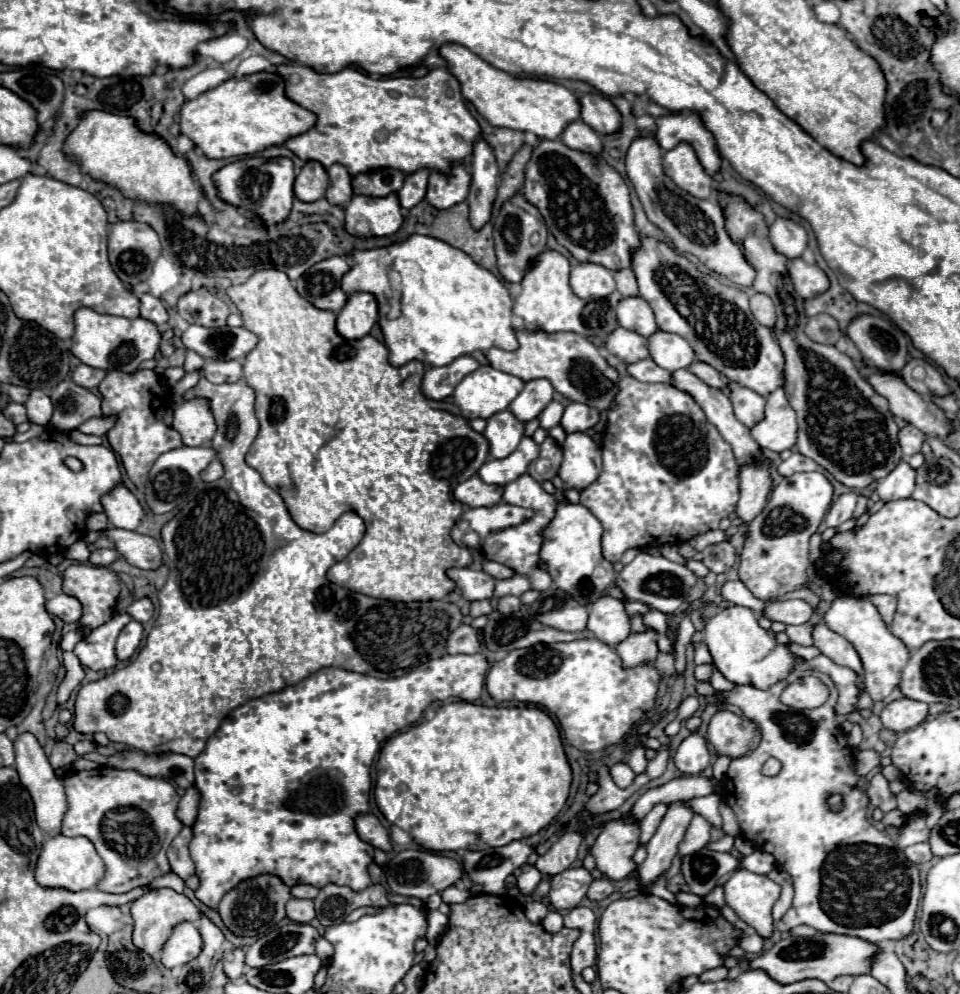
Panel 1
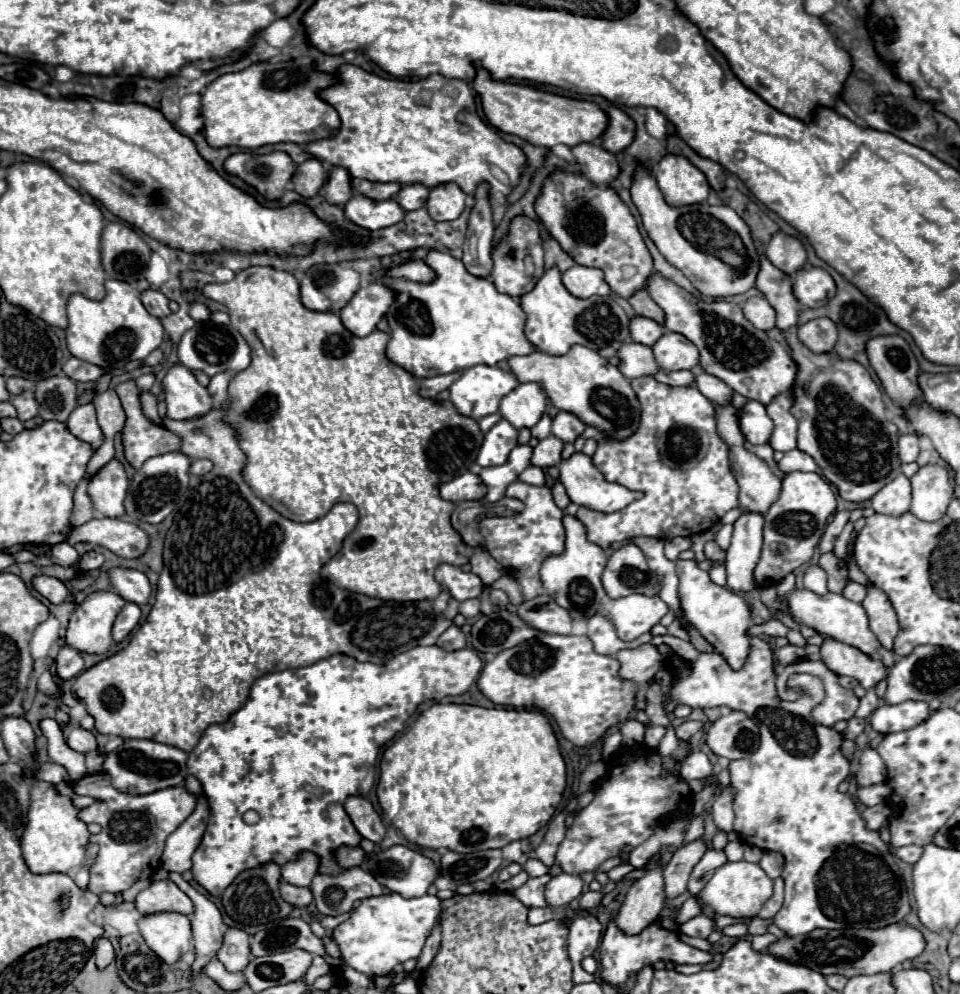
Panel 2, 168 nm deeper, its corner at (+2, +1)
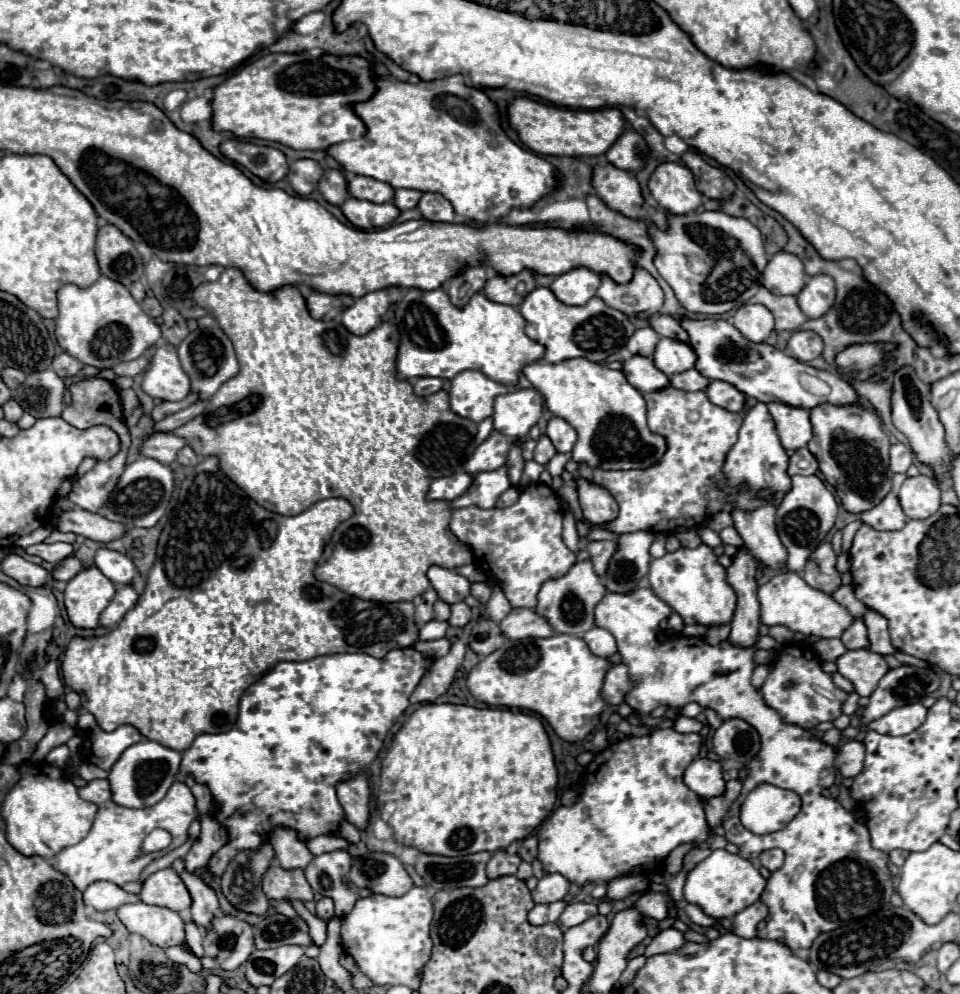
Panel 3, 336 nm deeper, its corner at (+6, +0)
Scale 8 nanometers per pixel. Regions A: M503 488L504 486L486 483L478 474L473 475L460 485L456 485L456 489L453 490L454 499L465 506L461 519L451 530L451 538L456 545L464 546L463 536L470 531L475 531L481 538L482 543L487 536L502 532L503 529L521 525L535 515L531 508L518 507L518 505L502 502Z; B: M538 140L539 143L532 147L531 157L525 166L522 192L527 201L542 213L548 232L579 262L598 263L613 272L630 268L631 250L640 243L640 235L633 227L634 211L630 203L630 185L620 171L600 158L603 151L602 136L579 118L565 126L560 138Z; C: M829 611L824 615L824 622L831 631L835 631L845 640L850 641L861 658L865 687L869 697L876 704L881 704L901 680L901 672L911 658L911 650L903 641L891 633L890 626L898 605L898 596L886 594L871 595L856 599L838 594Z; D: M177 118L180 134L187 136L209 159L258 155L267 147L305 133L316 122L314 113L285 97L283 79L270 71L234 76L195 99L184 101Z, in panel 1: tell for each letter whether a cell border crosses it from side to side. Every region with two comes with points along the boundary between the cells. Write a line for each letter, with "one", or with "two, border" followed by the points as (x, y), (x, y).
A: two, border (501, 502), (491, 506), (465, 508)
B: two, border (560, 137), (572, 148), (592, 152), (599, 156)
C: two, border (868, 597), (868, 600), (876, 608), (879, 616), (889, 626)
D: one

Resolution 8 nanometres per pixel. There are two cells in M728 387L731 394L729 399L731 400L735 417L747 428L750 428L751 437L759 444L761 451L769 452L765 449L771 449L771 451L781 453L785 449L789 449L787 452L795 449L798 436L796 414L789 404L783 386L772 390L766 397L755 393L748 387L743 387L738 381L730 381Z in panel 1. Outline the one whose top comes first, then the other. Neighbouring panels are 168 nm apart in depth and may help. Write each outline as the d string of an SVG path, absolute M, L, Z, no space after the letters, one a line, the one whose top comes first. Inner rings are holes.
M730 381L728 387L731 394L729 399L738 421L750 428L756 421L763 418L766 397L755 393L748 387L743 387L738 381Z
M783 386L766 395L764 416L750 427L751 437L763 452L793 451L798 436L795 410L792 409Z

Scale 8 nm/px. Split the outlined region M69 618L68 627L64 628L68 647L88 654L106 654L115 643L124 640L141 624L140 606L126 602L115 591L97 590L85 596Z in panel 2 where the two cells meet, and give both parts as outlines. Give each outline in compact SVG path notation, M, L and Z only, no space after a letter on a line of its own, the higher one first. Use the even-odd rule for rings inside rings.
M97 590L85 596L85 600L78 604L75 612L69 618L68 627L64 628L68 647L77 649L78 652L88 654L106 654L114 644L112 627L117 613L125 606L126 601L115 591Z
M126 602L121 611L117 613L116 619L112 627L113 641L120 642L141 624L140 606L133 602Z

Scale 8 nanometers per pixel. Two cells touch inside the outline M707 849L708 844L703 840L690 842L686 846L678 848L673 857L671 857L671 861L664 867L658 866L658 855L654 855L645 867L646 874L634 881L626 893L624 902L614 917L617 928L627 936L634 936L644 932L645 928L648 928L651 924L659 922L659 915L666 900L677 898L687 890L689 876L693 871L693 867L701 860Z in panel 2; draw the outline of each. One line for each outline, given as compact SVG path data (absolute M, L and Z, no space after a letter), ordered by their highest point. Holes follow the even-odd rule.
M703 840L690 842L678 848L671 857L671 861L662 867L664 893L666 899L677 898L687 890L689 876L693 867L701 860L708 849L708 844Z
M654 855L645 867L646 874L632 883L614 917L617 928L627 936L644 932L645 928L659 922L659 915L667 899L664 893L663 869L657 862L658 855Z

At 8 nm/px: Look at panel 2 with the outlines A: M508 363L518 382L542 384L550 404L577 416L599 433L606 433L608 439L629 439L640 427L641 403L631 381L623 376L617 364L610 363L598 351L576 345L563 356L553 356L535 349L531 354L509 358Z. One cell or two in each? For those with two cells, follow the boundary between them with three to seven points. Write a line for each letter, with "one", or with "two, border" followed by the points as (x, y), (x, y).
A: one

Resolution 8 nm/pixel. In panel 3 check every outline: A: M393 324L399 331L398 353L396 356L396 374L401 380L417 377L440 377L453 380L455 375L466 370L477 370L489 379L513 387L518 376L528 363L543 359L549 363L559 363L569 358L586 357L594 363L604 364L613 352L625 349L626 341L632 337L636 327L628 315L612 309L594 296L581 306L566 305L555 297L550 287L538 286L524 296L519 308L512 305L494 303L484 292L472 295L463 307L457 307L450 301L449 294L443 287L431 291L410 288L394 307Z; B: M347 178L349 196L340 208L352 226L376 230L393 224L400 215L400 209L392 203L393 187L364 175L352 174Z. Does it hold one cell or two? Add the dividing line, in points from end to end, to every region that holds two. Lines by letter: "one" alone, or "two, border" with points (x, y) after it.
A: two, border (518, 308), (524, 320), (524, 332), (544, 349), (543, 358)
B: two, border (349, 196), (378, 203), (391, 202)

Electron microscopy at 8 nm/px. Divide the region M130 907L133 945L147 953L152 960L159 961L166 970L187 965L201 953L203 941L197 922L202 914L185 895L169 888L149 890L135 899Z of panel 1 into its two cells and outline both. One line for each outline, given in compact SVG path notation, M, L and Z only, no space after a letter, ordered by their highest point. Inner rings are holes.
M169 888L149 890L139 899L135 899L130 907L129 912L133 919L132 943L137 949L144 951L152 960L156 961L160 960L161 951L176 925L183 921L197 923L202 916L188 897Z
M183 921L173 928L161 951L159 962L166 970L171 971L194 961L202 949L203 941L197 923Z

